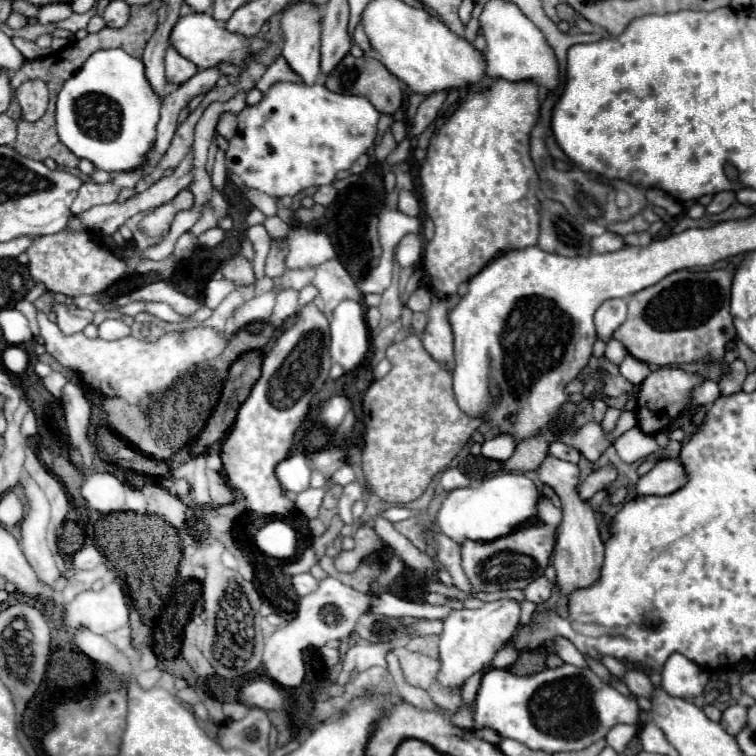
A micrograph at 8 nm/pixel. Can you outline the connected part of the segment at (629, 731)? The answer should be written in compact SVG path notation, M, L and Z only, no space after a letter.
M615 726L609 734L607 734L607 744L617 752L623 754L623 750L627 748L627 744L631 742L631 738L637 734L635 726Z

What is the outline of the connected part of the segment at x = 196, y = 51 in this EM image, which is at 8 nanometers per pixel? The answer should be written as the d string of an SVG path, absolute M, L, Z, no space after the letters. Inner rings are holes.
M191 12L187 16L181 16L177 20L177 24L171 30L171 46L187 60L191 60L197 68L211 68L211 66L219 66L223 62L231 62L231 64L239 64L243 62L249 54L259 52L265 48L265 40L261 36L253 36L253 38L245 38L239 34L231 34L225 28L217 26L217 22L213 20L211 14L207 12Z

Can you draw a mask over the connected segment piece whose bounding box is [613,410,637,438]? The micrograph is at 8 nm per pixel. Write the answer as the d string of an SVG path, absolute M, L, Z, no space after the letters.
M623 410L623 412L621 412L621 416L619 416L619 422L617 422L615 430L613 430L613 434L619 438L623 432L631 430L633 426L637 426L637 418L635 418L635 412L633 412L633 410Z

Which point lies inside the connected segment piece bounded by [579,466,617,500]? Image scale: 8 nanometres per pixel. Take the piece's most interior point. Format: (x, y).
(600, 479)

